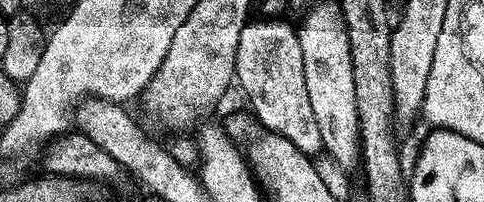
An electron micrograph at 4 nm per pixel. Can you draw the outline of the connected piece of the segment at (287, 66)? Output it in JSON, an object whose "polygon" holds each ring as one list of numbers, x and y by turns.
{"polygon":[[280,19,259,20,253,20,244,26,234,58,235,80,240,80,240,85,252,104,251,112,255,120,267,132,290,139,290,143,294,143,298,151,309,155,316,155,316,152,319,154,322,149,320,132,314,111,310,107,310,99,306,95,302,47,297,30,283,25,283,20]]}

